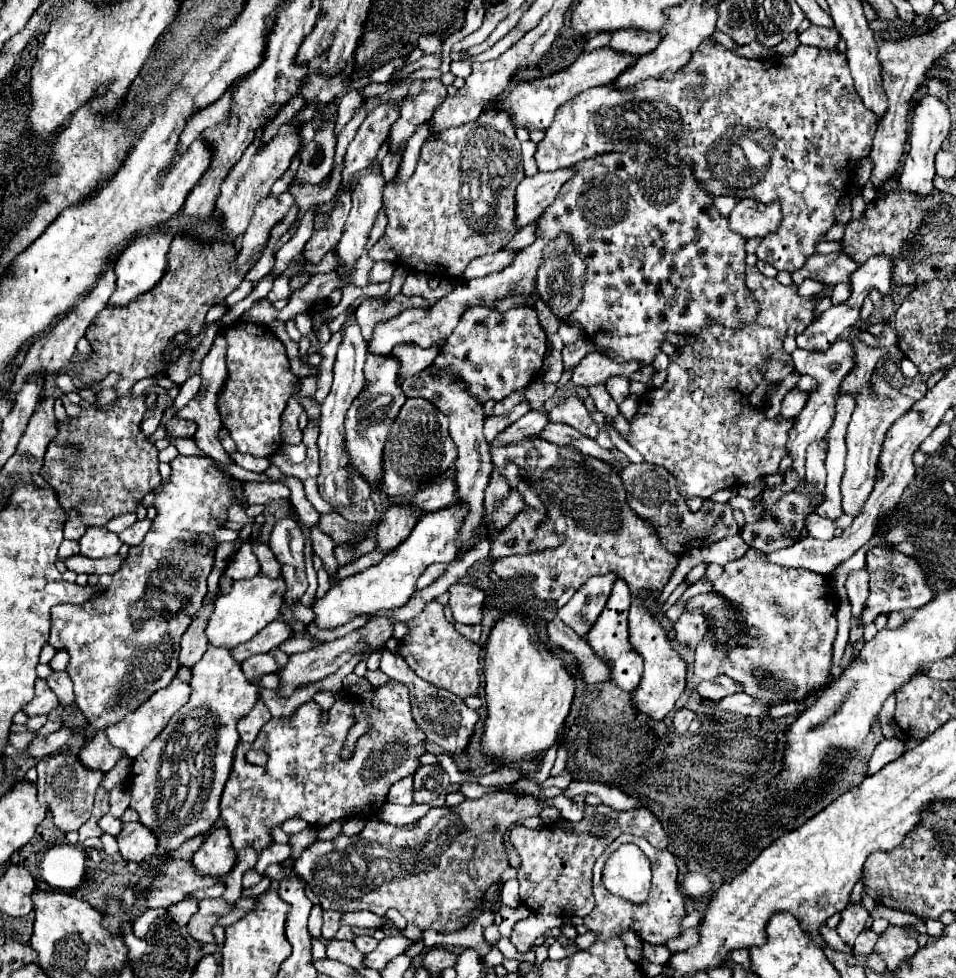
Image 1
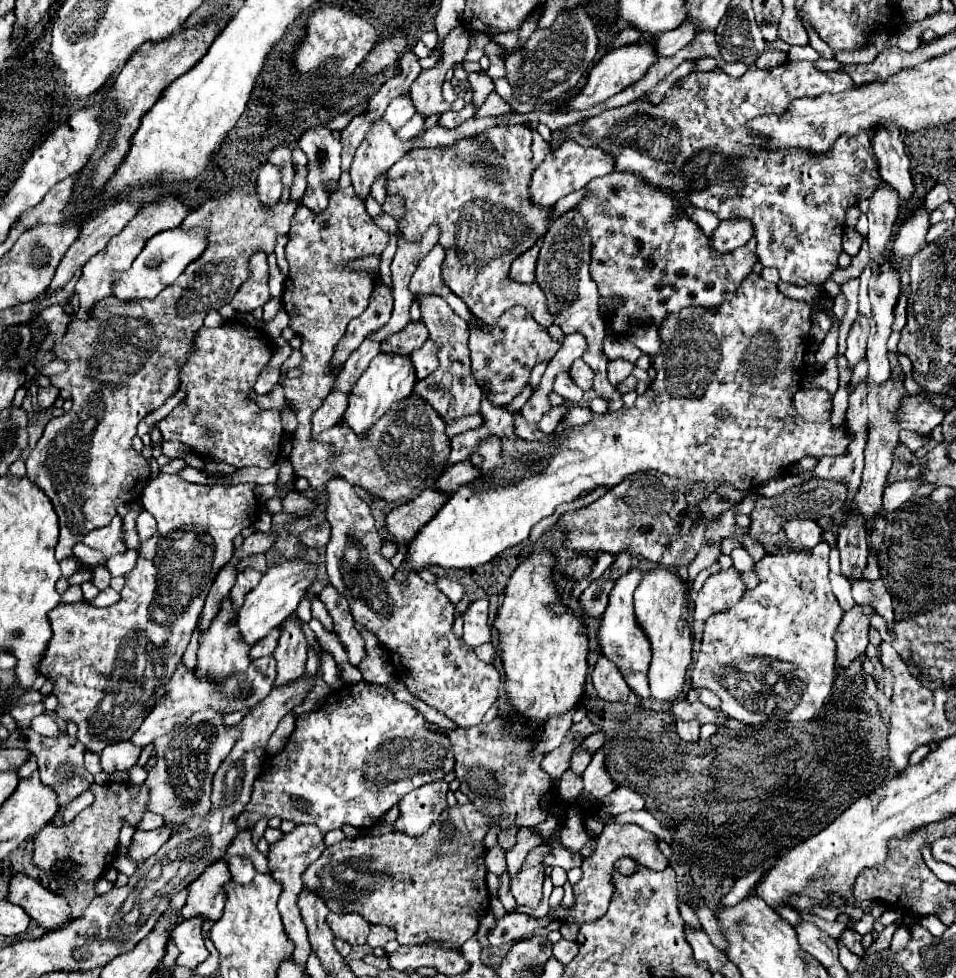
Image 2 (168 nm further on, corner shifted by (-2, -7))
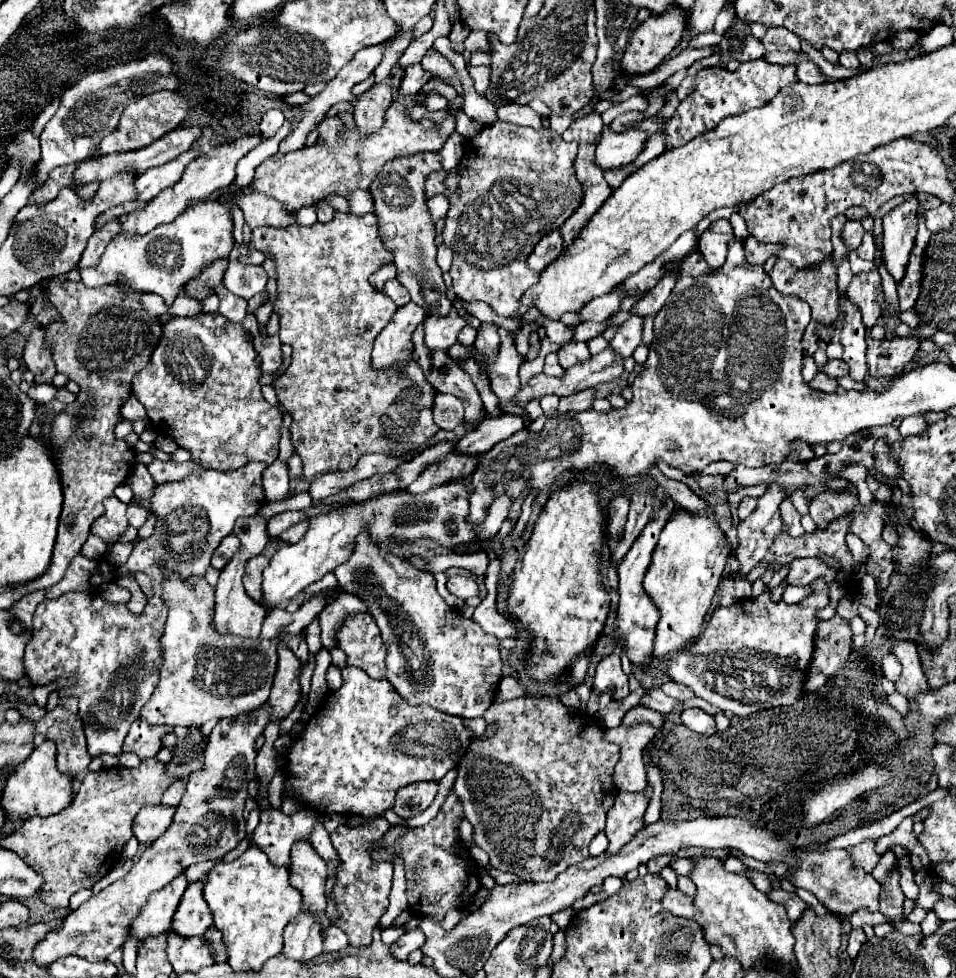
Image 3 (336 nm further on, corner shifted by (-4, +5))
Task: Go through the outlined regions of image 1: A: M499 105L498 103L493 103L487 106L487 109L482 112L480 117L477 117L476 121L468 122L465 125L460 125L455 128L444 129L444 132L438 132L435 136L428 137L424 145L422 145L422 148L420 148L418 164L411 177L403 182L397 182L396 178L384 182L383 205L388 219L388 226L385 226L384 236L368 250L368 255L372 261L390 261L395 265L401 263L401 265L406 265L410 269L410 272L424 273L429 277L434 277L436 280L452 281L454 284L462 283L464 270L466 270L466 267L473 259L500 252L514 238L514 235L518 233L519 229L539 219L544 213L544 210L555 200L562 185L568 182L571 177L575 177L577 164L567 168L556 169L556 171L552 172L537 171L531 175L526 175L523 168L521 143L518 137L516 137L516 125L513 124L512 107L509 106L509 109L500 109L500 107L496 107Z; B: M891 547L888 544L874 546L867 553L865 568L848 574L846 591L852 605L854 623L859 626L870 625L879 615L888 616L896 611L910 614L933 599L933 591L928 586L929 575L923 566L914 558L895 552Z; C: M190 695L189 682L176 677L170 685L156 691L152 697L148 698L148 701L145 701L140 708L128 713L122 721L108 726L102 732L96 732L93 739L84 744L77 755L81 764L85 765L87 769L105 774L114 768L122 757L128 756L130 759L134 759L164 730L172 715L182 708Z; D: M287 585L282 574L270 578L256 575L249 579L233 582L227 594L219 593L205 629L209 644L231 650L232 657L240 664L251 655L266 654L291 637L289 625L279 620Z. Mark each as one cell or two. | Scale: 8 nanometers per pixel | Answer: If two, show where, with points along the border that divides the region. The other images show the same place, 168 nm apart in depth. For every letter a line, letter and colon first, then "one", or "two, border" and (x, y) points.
A: two, border (526, 175), (517, 184), (514, 196), (514, 220), (515, 227), (518, 230)
B: two, border (865, 567), (868, 574), (868, 594), (863, 603), (863, 610), (855, 619)
C: two, border (105, 730), (105, 737), (125, 755)
D: two, border (278, 620), (273, 620), (267, 624), (250, 640), (239, 643), (230, 649)

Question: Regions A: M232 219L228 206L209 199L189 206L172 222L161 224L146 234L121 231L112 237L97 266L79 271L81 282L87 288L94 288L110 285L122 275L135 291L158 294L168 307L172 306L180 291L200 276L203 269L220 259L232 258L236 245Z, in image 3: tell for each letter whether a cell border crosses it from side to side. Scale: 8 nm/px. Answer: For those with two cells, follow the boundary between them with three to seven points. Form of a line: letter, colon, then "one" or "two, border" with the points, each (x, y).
A: one

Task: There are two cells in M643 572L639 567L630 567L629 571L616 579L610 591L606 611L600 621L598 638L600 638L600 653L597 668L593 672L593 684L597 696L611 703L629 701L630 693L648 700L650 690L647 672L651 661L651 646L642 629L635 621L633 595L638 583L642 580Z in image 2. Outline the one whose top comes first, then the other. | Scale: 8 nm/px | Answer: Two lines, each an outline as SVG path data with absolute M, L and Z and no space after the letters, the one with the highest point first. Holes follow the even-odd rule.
M630 567L625 575L616 579L610 591L607 608L600 621L600 629L598 629L597 633L598 638L600 638L599 650L601 655L604 655L611 663L618 666L618 669L622 672L622 677L626 680L626 684L628 684L633 694L648 700L651 697L647 680L647 672L651 661L651 646L635 621L633 608L634 591L642 577L643 572L639 567Z
M600 655L597 661L597 668L593 672L593 687L597 696L611 703L629 701L631 690L618 666L611 663L604 655Z

